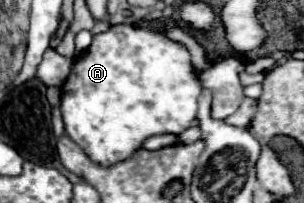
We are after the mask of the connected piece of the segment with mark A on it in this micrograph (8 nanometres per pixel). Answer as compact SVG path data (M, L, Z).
M120 23L94 35L92 45L76 55L72 71L62 85L60 111L66 135L76 145L82 147L82 141L96 141L96 157L132 157L132 153L140 147L138 141L146 141L148 137L162 133L180 135L188 129L196 119L196 99L200 91L200 79L190 63L190 53L182 43L148 27Z

